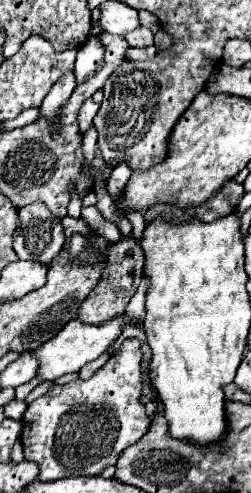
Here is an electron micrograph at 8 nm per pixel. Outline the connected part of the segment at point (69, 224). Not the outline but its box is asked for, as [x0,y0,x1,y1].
[60,216,92,240]

